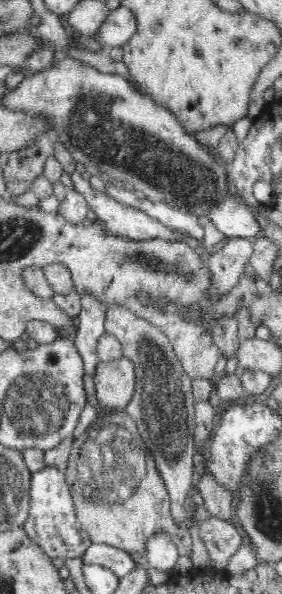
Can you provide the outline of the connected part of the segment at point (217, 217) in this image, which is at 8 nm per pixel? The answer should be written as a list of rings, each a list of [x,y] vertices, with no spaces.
[[[233,195],[221,198],[203,215],[207,216],[226,238],[238,236],[254,240],[261,236],[261,225],[253,215],[253,210]]]

